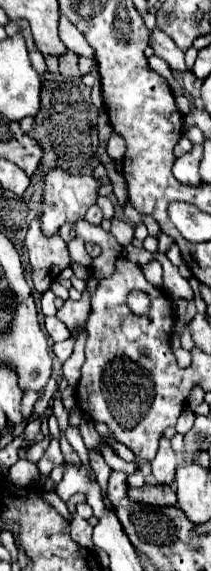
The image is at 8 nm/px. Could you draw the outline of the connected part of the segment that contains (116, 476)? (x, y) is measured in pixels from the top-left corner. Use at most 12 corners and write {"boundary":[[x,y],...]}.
{"boundary":[[112,471],[106,495],[118,509],[130,507],[126,475]]}

